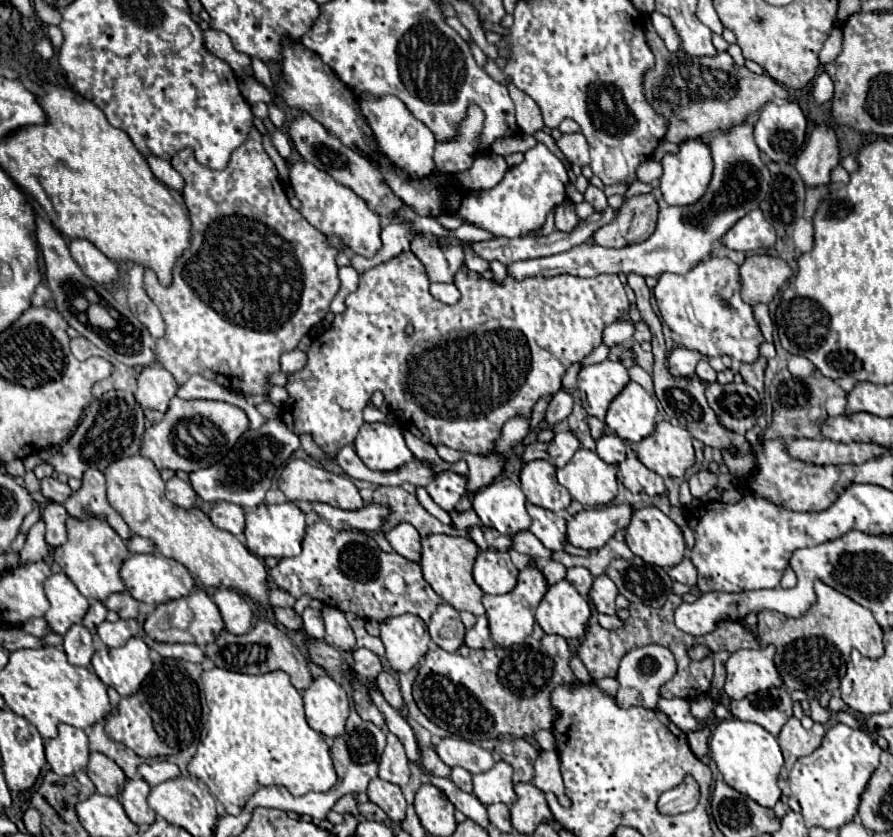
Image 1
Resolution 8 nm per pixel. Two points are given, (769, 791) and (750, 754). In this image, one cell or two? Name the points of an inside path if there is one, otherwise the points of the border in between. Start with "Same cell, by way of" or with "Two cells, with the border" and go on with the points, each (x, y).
Same cell, by way of (762, 774)

